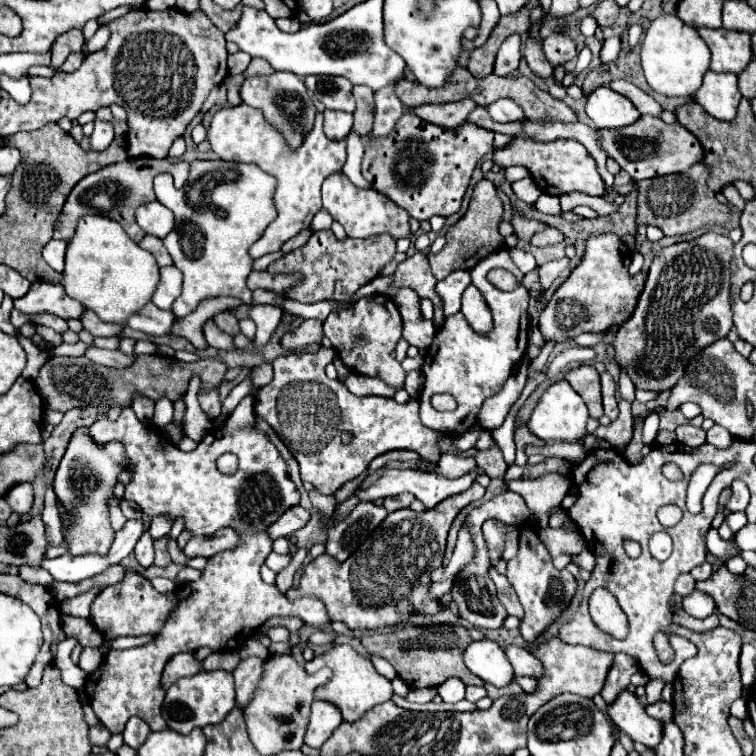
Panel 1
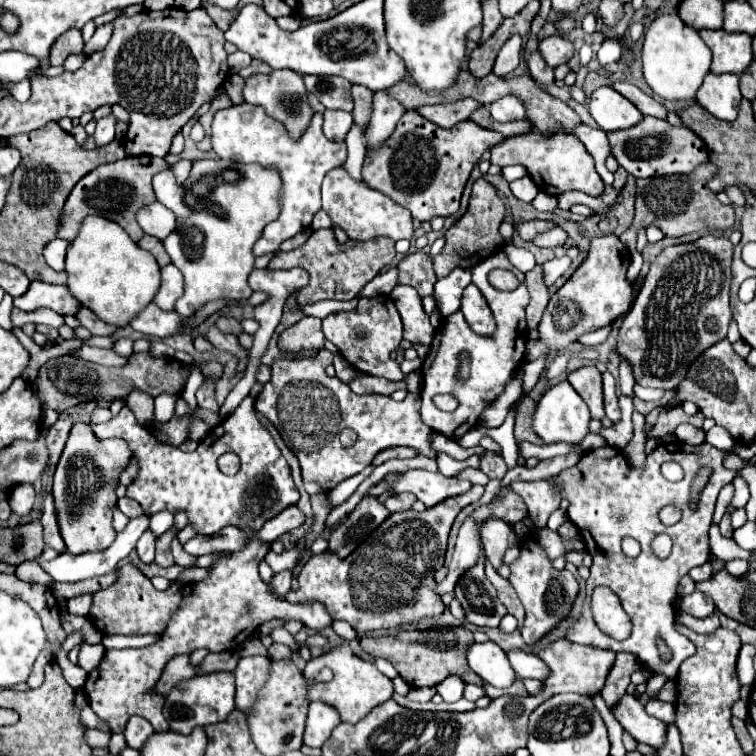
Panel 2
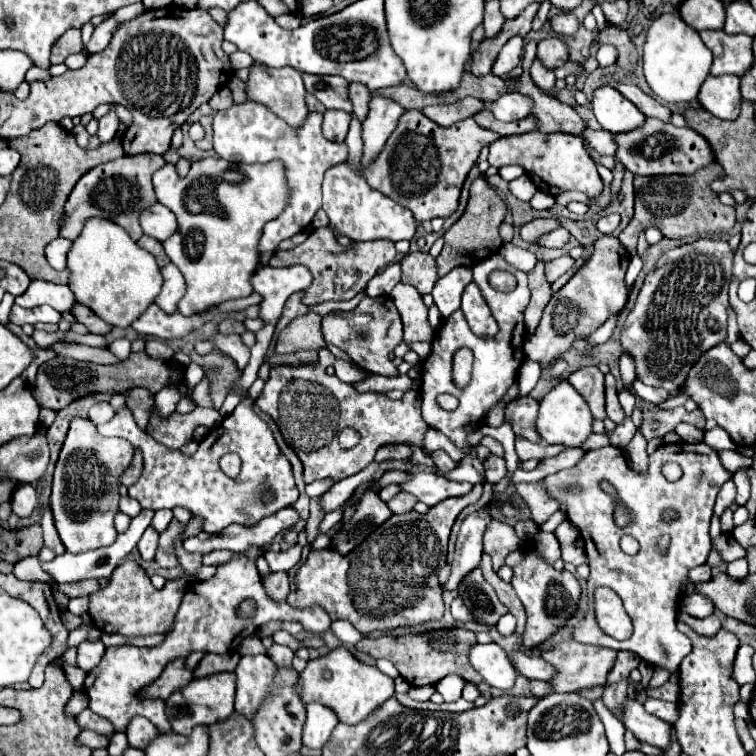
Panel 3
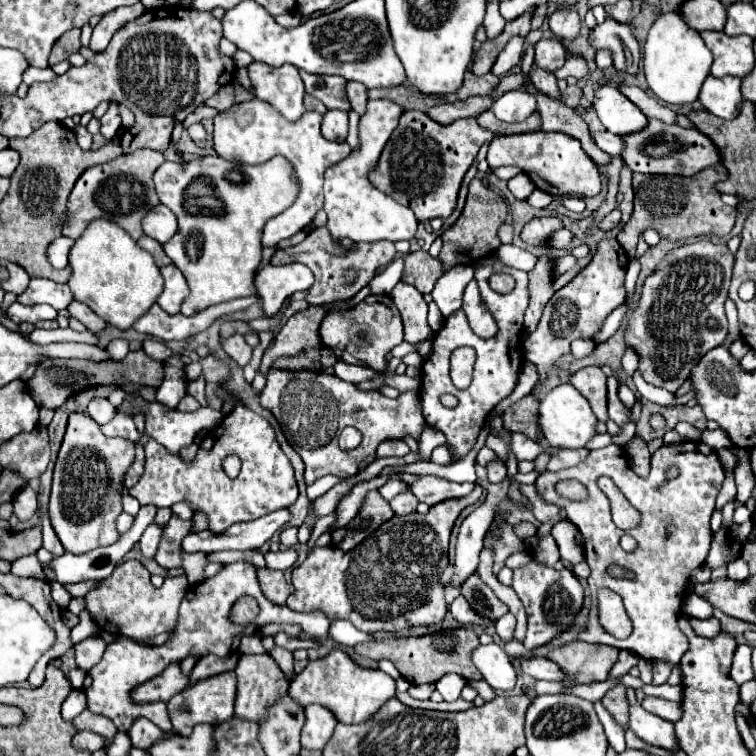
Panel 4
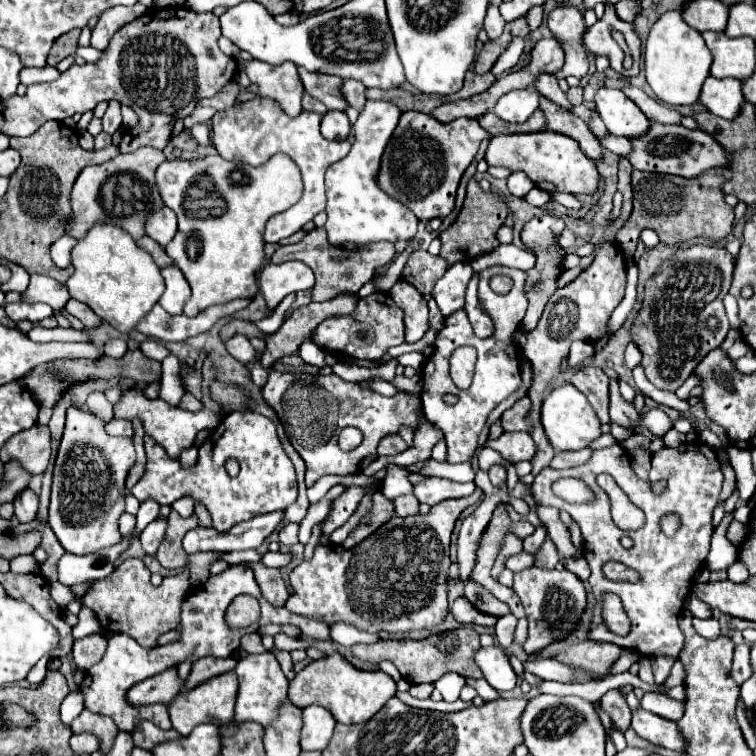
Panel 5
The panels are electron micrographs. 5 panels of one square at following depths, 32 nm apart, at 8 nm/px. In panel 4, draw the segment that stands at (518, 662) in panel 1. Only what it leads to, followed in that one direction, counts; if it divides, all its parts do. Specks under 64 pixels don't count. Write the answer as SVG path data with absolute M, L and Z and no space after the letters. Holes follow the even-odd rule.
M524 658L520 664L522 672L536 680L564 680L564 672L560 672L560 668L556 668L556 664L548 658Z

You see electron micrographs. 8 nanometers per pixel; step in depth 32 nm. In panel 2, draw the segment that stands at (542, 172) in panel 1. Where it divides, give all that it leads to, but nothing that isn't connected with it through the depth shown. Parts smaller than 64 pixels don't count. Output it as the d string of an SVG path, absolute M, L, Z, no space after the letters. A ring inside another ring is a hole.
M528 132L514 138L504 138L504 142L490 148L490 164L524 166L534 184L552 196L558 196L566 190L580 190L588 196L600 196L604 190L604 182L594 168L594 158L588 154L584 144L576 140L576 136L536 136L536 132Z

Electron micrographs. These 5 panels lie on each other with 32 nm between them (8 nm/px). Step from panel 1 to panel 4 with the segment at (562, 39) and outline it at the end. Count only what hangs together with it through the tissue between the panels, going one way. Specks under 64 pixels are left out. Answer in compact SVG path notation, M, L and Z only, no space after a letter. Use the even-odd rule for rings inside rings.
M548 38L548 40L540 40L536 44L532 66L548 70L548 72L556 72L558 68L562 68L564 60L566 60L564 44L558 38Z

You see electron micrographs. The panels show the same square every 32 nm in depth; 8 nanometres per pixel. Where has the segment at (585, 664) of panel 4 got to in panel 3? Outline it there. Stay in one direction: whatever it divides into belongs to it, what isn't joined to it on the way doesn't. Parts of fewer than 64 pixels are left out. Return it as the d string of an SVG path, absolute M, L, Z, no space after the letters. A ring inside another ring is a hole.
M568 640L544 652L542 658L558 670L558 676L550 680L556 686L556 692L576 692L580 688L604 684L616 654L618 652L612 652L610 648Z

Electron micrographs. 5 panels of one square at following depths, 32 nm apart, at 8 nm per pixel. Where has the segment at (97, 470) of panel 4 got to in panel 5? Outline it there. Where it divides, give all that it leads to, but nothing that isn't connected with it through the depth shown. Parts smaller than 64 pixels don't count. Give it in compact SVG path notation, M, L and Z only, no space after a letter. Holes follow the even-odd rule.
M72 406L66 412L66 428L54 466L54 484L48 524L62 548L72 554L94 554L122 540L118 518L124 514L124 482L136 462L132 440L108 436L104 422L88 408Z

